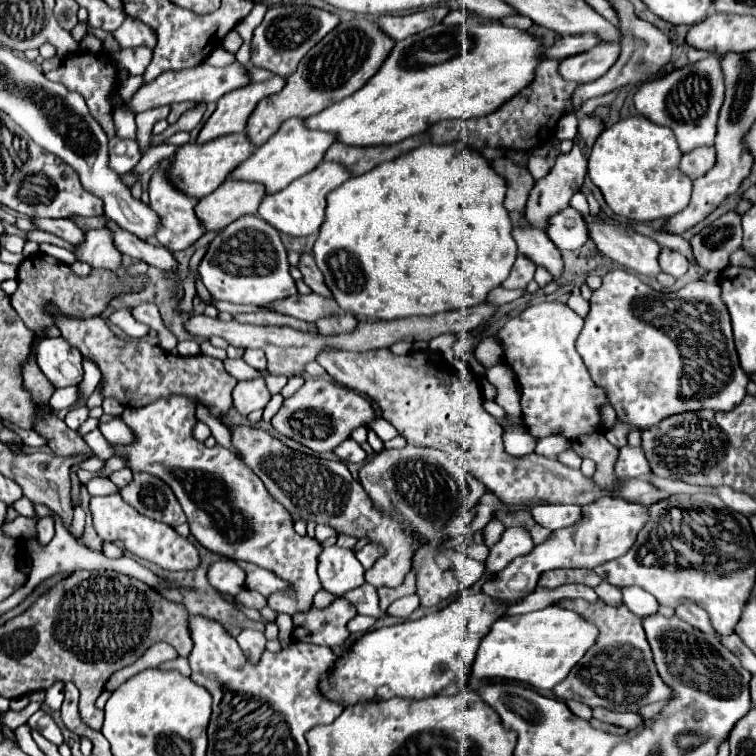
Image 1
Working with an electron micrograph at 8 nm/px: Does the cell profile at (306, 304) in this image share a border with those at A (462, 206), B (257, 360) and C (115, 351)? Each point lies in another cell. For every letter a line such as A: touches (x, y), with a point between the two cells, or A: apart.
A: touches (337, 304)
B: apart
C: apart

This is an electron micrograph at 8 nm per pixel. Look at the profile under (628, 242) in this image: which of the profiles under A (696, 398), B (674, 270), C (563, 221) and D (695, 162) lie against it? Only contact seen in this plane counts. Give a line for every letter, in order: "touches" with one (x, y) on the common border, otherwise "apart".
A: touches (630, 271)
B: touches (658, 260)
C: touches (582, 220)
D: apart

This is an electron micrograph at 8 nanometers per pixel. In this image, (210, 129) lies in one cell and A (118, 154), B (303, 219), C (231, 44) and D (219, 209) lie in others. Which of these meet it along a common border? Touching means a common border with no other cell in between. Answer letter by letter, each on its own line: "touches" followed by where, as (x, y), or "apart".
A: apart
B: apart
C: apart
D: apart

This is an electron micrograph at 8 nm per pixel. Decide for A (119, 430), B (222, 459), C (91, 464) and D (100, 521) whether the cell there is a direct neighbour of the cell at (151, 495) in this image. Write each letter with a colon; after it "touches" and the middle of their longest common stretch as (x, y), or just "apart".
A: apart
B: touches (169, 487)
C: apart
D: touches (141, 513)

